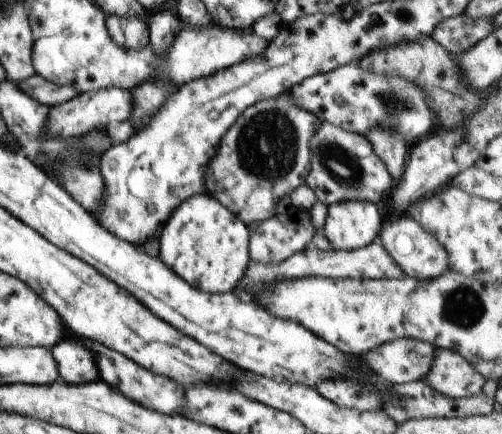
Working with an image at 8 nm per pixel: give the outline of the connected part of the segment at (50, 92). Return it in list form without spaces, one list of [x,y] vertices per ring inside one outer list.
[[[34,75],[24,82],[17,84],[22,92],[26,92],[30,98],[34,98],[36,102],[49,107],[55,107],[59,104],[64,104],[80,94],[76,90],[76,86],[62,86],[54,84],[46,80],[40,75]]]

